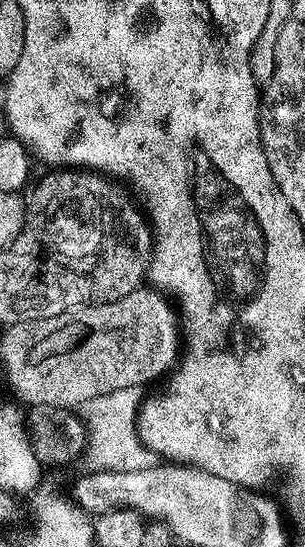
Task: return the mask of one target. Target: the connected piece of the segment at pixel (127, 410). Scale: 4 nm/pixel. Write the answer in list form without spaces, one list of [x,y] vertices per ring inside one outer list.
[[[139,386],[118,388],[116,392],[106,392],[104,396],[94,396],[94,400],[84,403],[82,421],[86,435],[88,462],[93,471],[142,472],[142,468],[157,465],[158,455],[140,438],[138,411],[142,405],[142,390]]]

